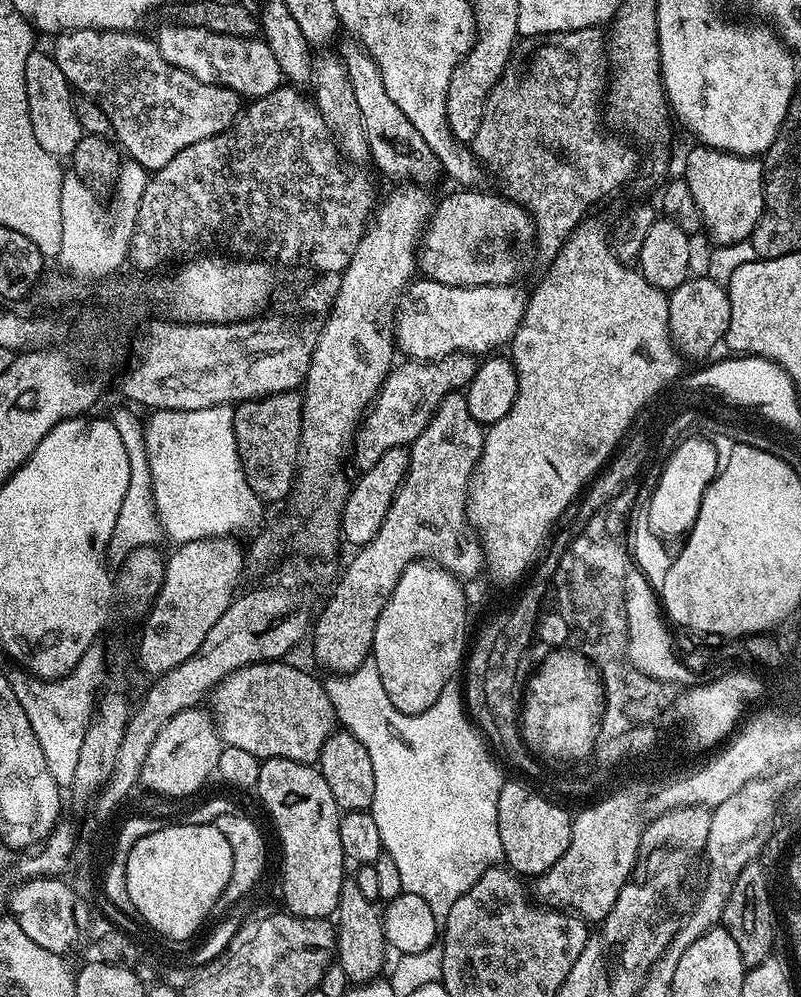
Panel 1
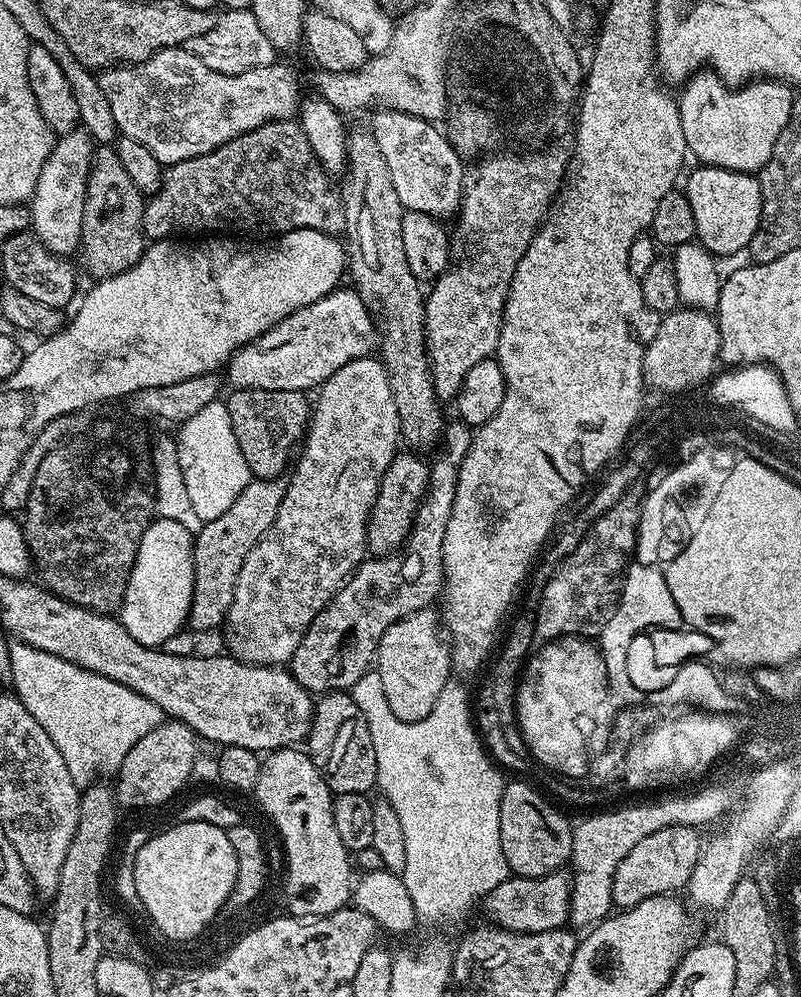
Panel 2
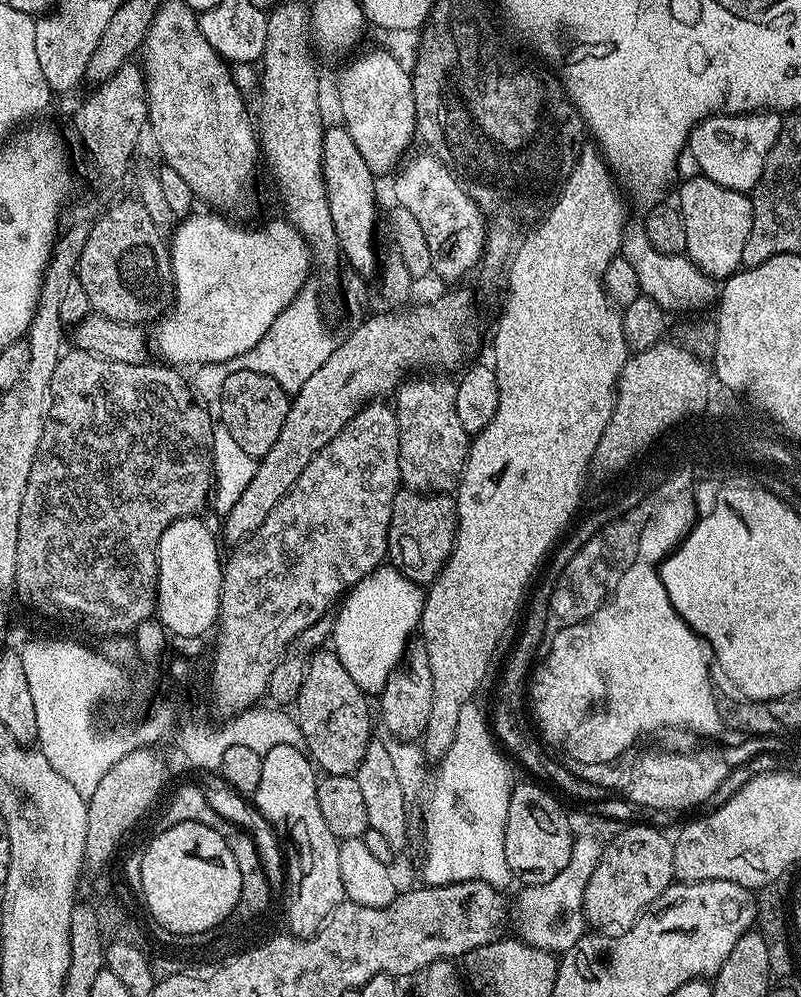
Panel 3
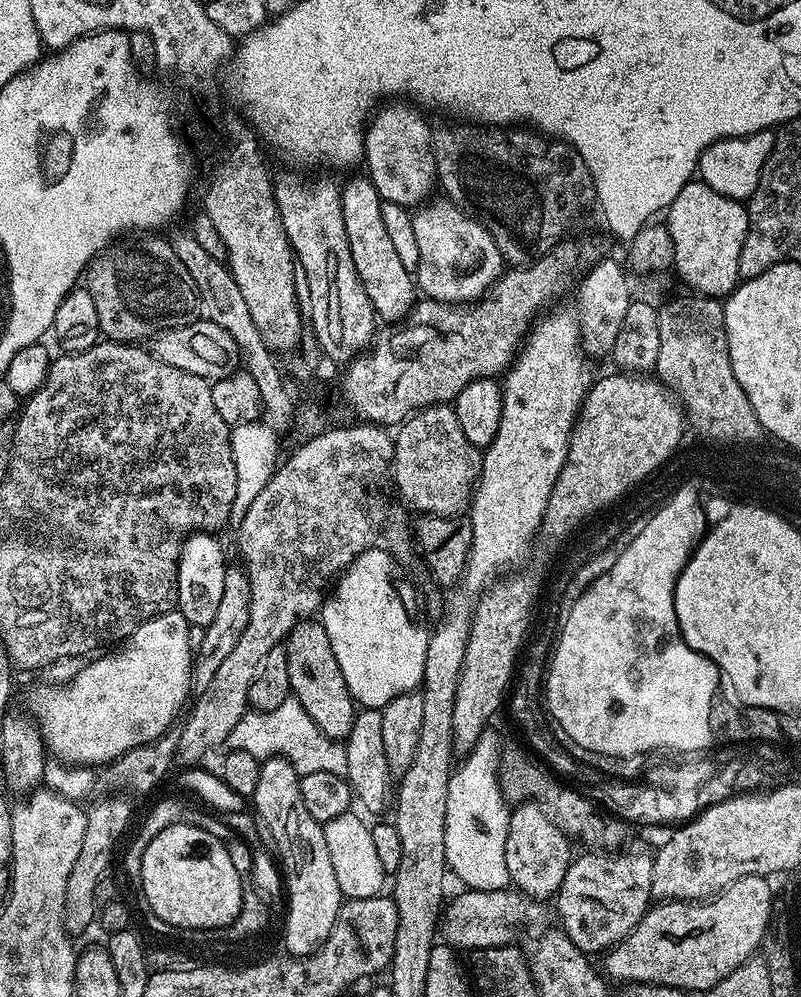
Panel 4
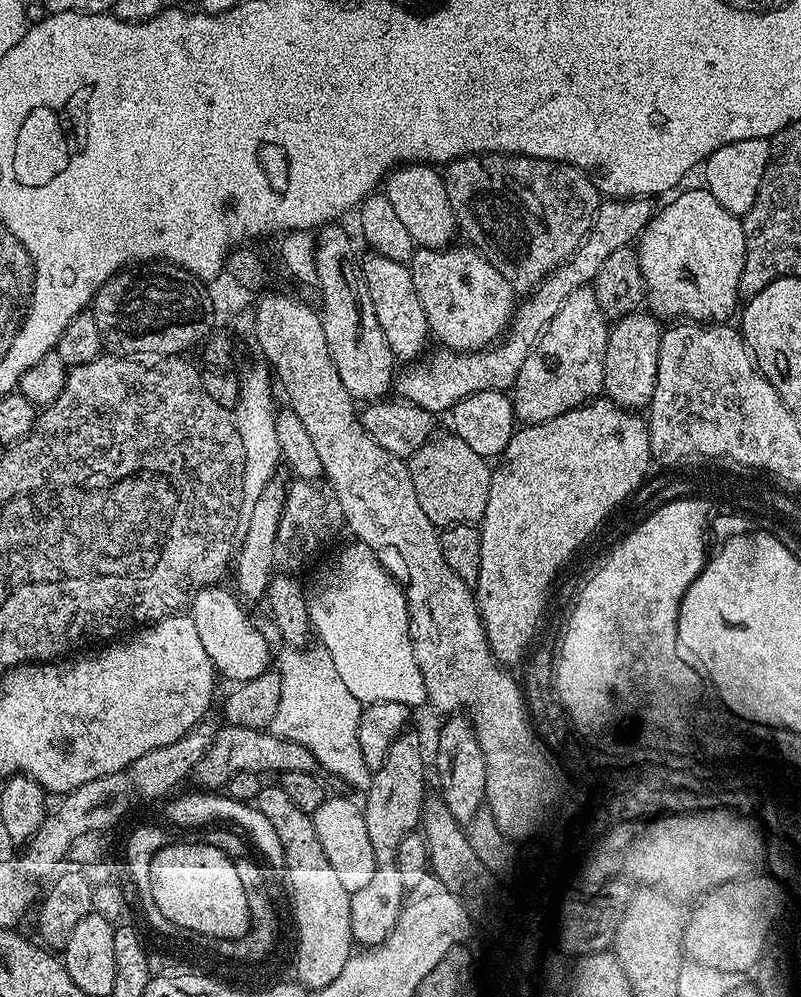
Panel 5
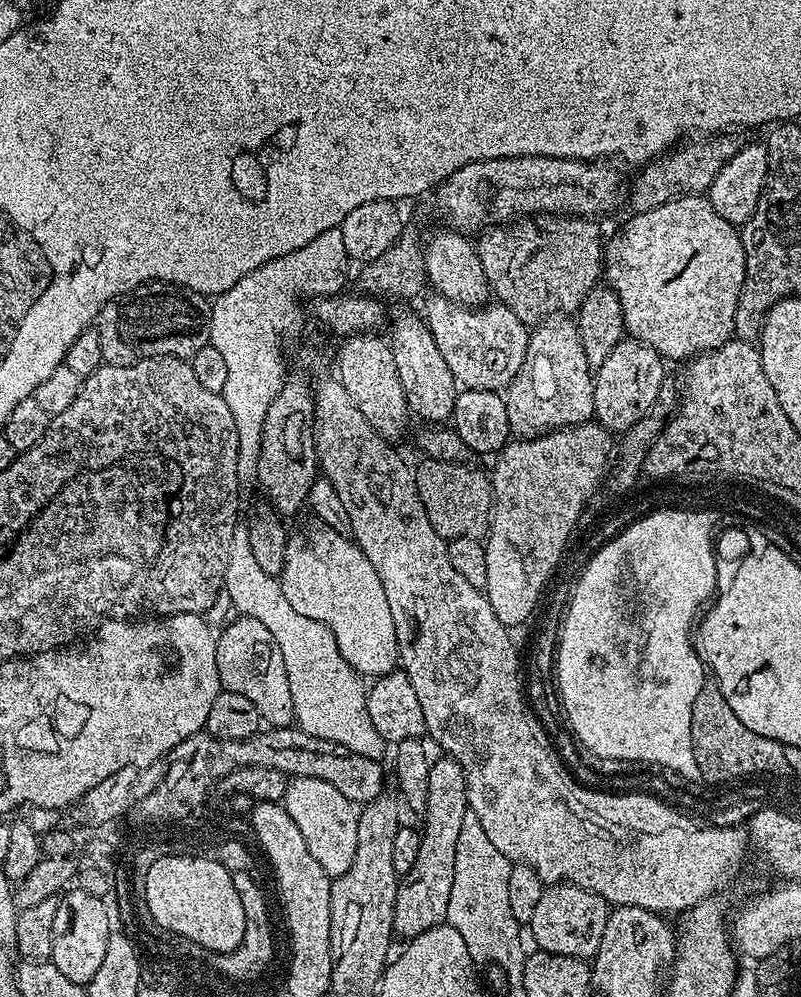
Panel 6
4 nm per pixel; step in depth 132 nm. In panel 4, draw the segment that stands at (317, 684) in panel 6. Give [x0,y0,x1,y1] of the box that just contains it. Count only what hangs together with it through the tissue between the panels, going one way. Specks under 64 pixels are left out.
[226,698,318,772]

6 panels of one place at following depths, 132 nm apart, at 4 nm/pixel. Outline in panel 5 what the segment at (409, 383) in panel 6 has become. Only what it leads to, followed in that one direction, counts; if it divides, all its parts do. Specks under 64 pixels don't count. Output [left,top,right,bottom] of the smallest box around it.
[362,254,430,362]

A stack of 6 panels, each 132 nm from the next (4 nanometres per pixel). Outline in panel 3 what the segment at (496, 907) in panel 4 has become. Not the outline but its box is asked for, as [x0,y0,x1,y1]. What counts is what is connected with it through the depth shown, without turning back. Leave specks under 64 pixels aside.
[519,835,602,954]

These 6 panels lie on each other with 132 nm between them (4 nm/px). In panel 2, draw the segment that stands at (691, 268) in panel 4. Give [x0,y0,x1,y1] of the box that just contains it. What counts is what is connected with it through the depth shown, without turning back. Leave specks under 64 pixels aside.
[682,166,762,258]

